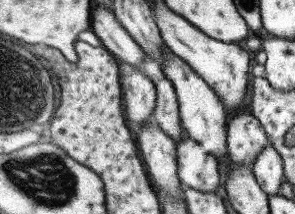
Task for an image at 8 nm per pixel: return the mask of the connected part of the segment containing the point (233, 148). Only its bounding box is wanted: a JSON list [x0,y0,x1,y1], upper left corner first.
[227,112,270,165]

